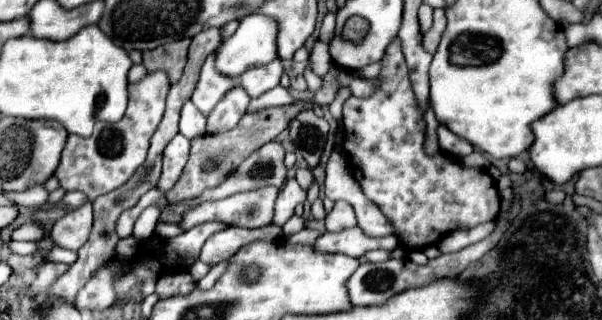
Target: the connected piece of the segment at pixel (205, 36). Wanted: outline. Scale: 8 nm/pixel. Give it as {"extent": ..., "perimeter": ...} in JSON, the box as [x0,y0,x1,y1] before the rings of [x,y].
{"extent":[47,28,221,304],"perimeter":[[[209,28],[209,30],[205,30],[203,34],[199,34],[199,36],[195,36],[195,38],[191,40],[189,60],[187,60],[183,78],[181,78],[175,86],[171,86],[171,90],[169,90],[169,94],[167,94],[165,116],[163,116],[159,128],[155,130],[155,134],[153,134],[153,138],[151,138],[151,146],[149,146],[147,160],[139,166],[139,170],[133,174],[133,178],[127,180],[127,184],[119,186],[119,190],[113,190],[113,192],[105,194],[105,196],[99,196],[99,198],[93,202],[93,216],[95,216],[95,222],[93,222],[91,236],[89,236],[87,244],[85,244],[81,250],[77,250],[79,258],[77,258],[77,262],[71,266],[71,270],[69,270],[63,278],[59,278],[59,280],[49,288],[49,292],[47,292],[47,294],[49,294],[49,300],[53,300],[53,298],[63,298],[65,302],[71,302],[71,304],[73,304],[77,292],[87,284],[87,278],[91,278],[91,272],[95,272],[99,266],[103,266],[105,262],[109,262],[109,260],[115,256],[115,244],[119,242],[119,236],[117,236],[117,232],[115,232],[115,222],[117,222],[117,218],[119,218],[121,212],[133,208],[133,206],[137,204],[137,200],[139,200],[147,190],[151,190],[151,188],[157,184],[157,180],[159,180],[159,176],[161,176],[161,154],[163,154],[163,150],[165,150],[165,144],[179,132],[179,112],[181,112],[183,104],[191,98],[191,94],[193,94],[193,90],[195,90],[195,84],[197,84],[197,78],[199,78],[199,70],[201,70],[205,58],[207,58],[211,52],[215,52],[215,48],[217,48],[219,44],[221,44],[221,36],[219,36],[219,30],[217,30],[217,28],[215,28],[215,30]]]}

